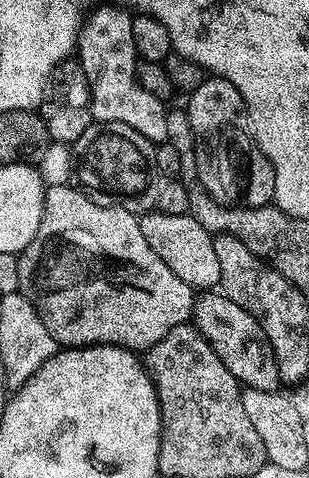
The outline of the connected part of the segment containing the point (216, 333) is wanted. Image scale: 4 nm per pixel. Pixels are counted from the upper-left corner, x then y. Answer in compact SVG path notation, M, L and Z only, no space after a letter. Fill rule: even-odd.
M216 290L205 291L195 297L194 323L214 354L222 358L222 366L226 366L226 370L230 370L230 374L234 374L244 388L275 392L281 387L278 362L262 326L258 326L256 319L246 314L238 302L230 302L230 298Z

